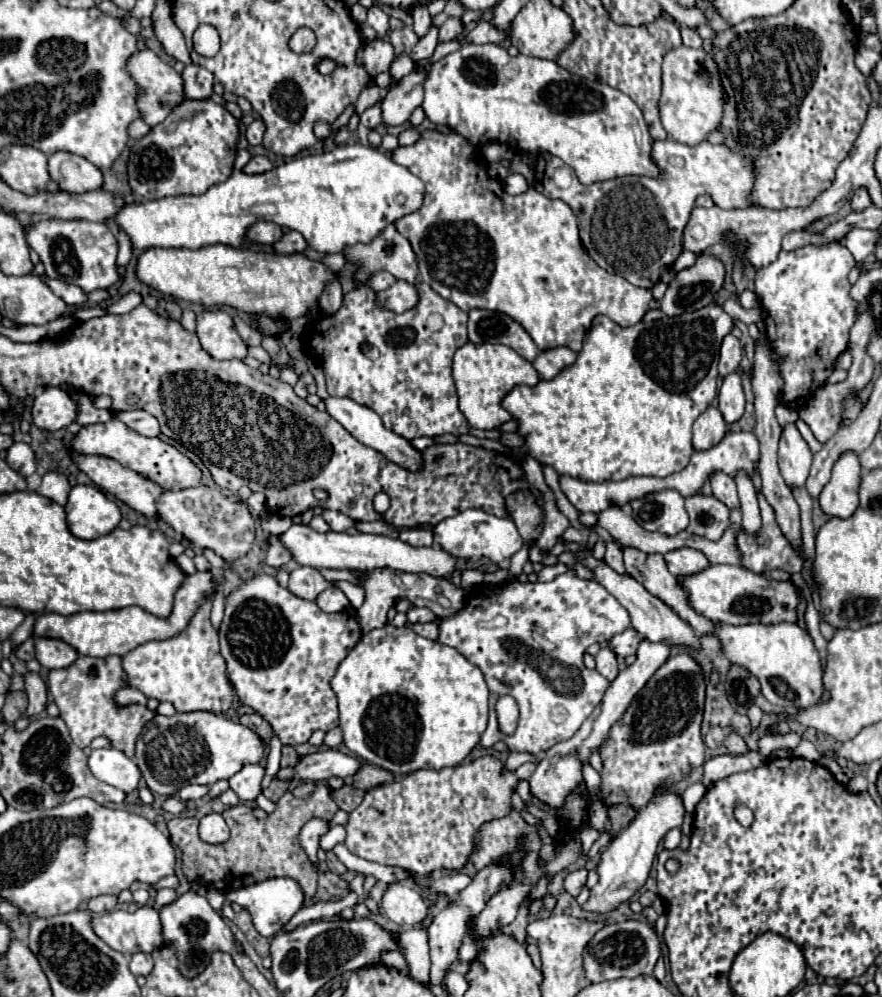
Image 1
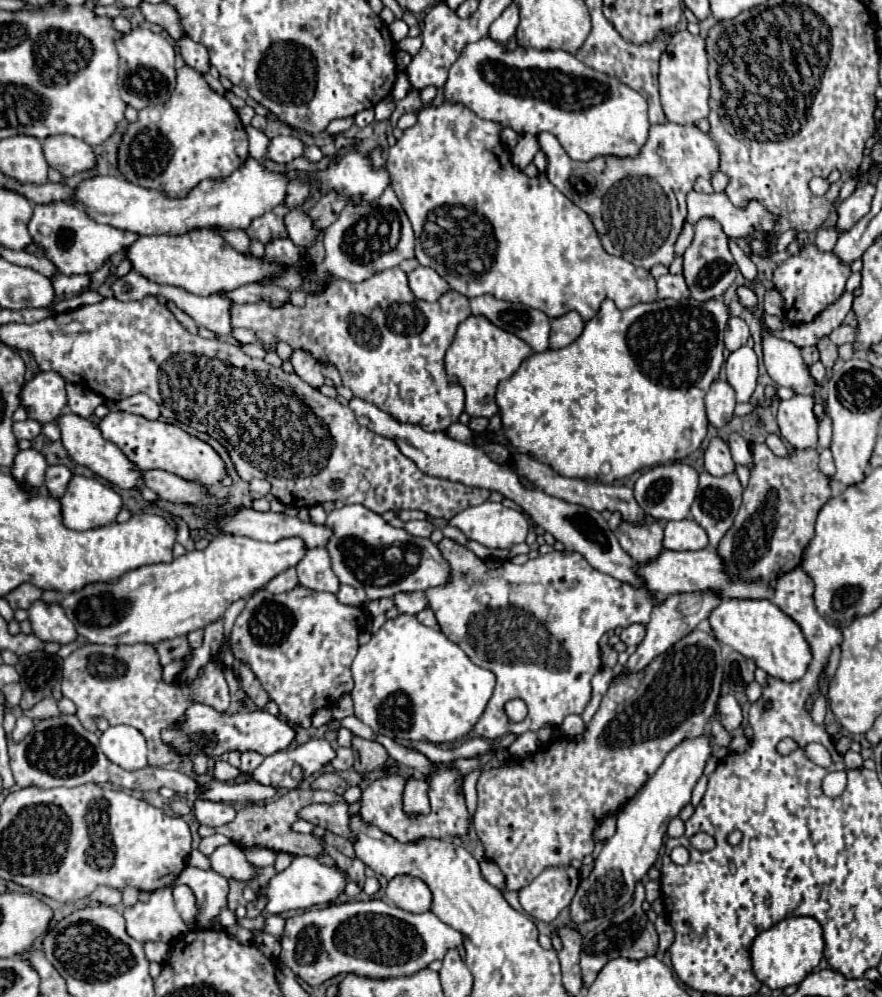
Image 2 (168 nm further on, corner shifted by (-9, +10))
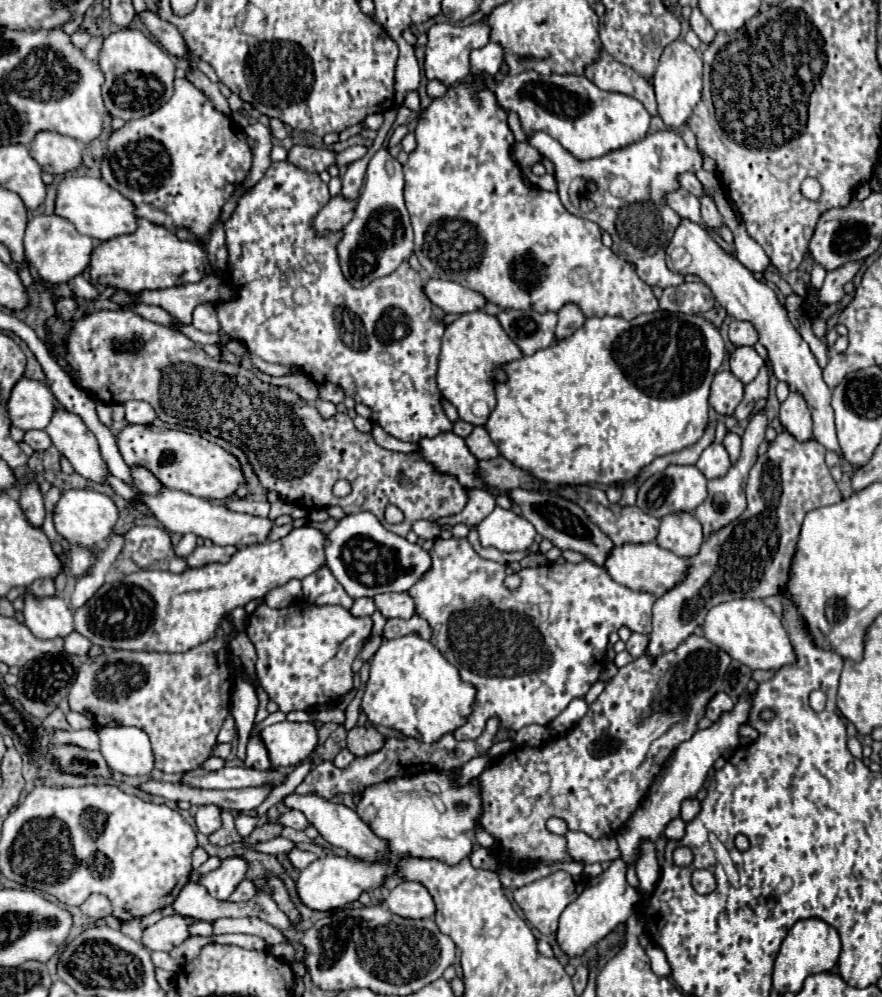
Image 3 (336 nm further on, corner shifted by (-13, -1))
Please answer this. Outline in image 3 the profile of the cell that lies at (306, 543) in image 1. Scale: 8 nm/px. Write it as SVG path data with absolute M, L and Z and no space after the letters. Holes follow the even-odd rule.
M162 488L158 496L146 496L140 494L140 500L144 500L152 512L152 516L164 524L166 530L176 532L176 534L196 534L200 538L208 538L218 546L250 546L250 544L260 544L268 540L268 534L272 530L272 522L268 518L258 518L250 514L238 514L228 510L222 504L214 504L208 500L202 500L198 496L180 492L180 490L170 490Z

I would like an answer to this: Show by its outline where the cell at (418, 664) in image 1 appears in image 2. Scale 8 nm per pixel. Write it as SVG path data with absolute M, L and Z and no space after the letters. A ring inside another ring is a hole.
M398 615L396 619L388 619L378 633L372 635L370 643L358 649L358 655L352 663L354 675L354 715L370 725L376 733L388 735L390 739L414 739L428 743L454 743L460 737L468 735L472 725L478 721L488 697L492 697L496 677L488 673L488 669L480 669L468 661L466 653L452 641L444 637L444 633L436 629L428 629L420 625L414 615Z

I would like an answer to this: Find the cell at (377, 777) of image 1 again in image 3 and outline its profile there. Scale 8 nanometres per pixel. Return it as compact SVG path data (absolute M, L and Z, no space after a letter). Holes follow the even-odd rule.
M374 726L352 728L352 730L348 732L346 748L348 748L356 758L370 756L372 752L378 752L382 746L384 746L384 736L382 736Z

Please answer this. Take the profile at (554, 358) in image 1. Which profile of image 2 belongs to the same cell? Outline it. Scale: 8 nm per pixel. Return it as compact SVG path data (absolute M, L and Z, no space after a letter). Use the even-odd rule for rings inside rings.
M568 311L562 317L552 319L552 331L550 331L550 347L560 349L564 345L570 345L584 327L582 317L576 311Z

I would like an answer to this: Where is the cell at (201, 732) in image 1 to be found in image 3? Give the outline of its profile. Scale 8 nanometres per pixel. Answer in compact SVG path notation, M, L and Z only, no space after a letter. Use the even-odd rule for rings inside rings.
M288 720L264 728L260 738L266 744L274 768L300 764L318 744L318 732L312 724L294 724Z

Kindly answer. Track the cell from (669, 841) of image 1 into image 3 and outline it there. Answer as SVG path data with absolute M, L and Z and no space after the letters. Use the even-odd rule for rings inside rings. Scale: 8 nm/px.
M676 818L676 820L672 820L672 822L666 826L664 836L666 836L668 840L682 840L682 838L684 838L684 832L686 832L686 824L682 822L682 818Z

